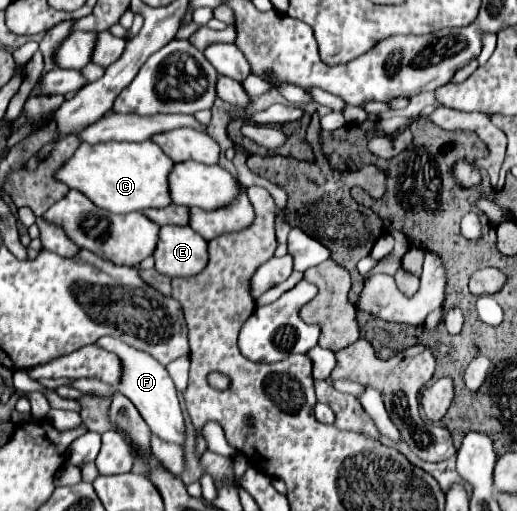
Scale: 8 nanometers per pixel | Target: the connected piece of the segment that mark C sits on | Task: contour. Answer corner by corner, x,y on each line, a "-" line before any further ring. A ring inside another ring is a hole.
153,141
143,143
81,143
75,155
55,173
59,181
87,195
97,207
125,215
143,209
169,207
169,171
173,161

